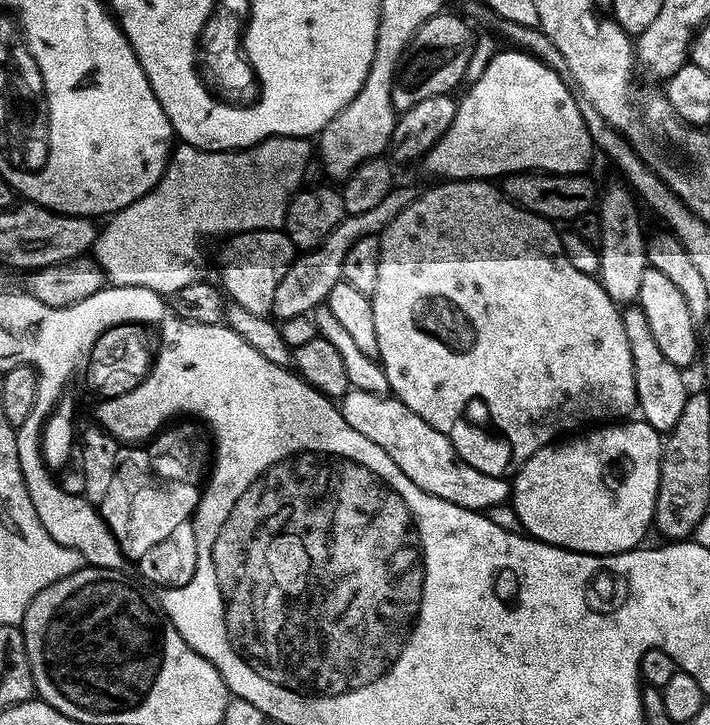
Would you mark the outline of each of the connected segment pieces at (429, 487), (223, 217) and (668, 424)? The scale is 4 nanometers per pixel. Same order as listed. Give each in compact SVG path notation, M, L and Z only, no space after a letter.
M352 388L344 393L338 404L340 413L358 430L358 434L370 438L374 446L382 446L390 458L394 458L394 466L414 482L426 494L442 498L446 502L454 502L454 506L469 508L475 512L484 512L496 508L507 501L510 496L510 484L503 476L482 474L482 470L474 470L462 460L454 450L454 446L434 426L422 422L414 410L410 410L401 400L389 394L379 396L366 390Z
M274 136L263 140L261 144L254 144L251 148L242 148L231 152L207 152L201 148L195 148L189 144L180 142L172 149L168 166L164 170L164 176L154 187L142 198L135 200L130 206L126 206L120 212L111 213L108 225L101 227L96 233L96 243L94 245L94 259L104 272L105 281L112 286L142 286L161 294L179 294L182 286L190 286L194 280L192 276L196 272L196 264L188 260L188 252L192 252L200 244L203 236L224 236L229 234L239 234L242 232L254 232L257 230L272 230L283 225L284 214L288 210L288 202L294 193L301 187L306 170L306 162L313 159L314 148L307 139L298 136Z
M628 306L623 309L626 342L630 342L630 358L634 362L634 386L636 387L636 407L639 415L654 430L666 434L678 422L682 414L682 406L686 406L690 388L684 385L685 373L662 350L658 342L654 342L654 334L650 334L650 324L646 322L646 314L639 306Z

